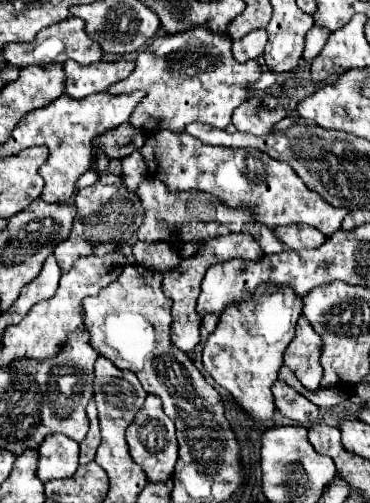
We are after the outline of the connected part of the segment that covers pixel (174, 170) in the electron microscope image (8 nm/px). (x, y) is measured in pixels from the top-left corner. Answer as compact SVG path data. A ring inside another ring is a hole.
M157 131L155 137L147 139L141 147L149 177L161 179L169 191L207 191L225 201L229 207L249 207L257 221L269 227L305 223L319 229L323 235L333 235L341 227L343 217L349 213L343 207L331 207L315 191L307 189L297 173L281 161L263 155L261 151L243 151L233 147L213 147L201 143L189 133Z

